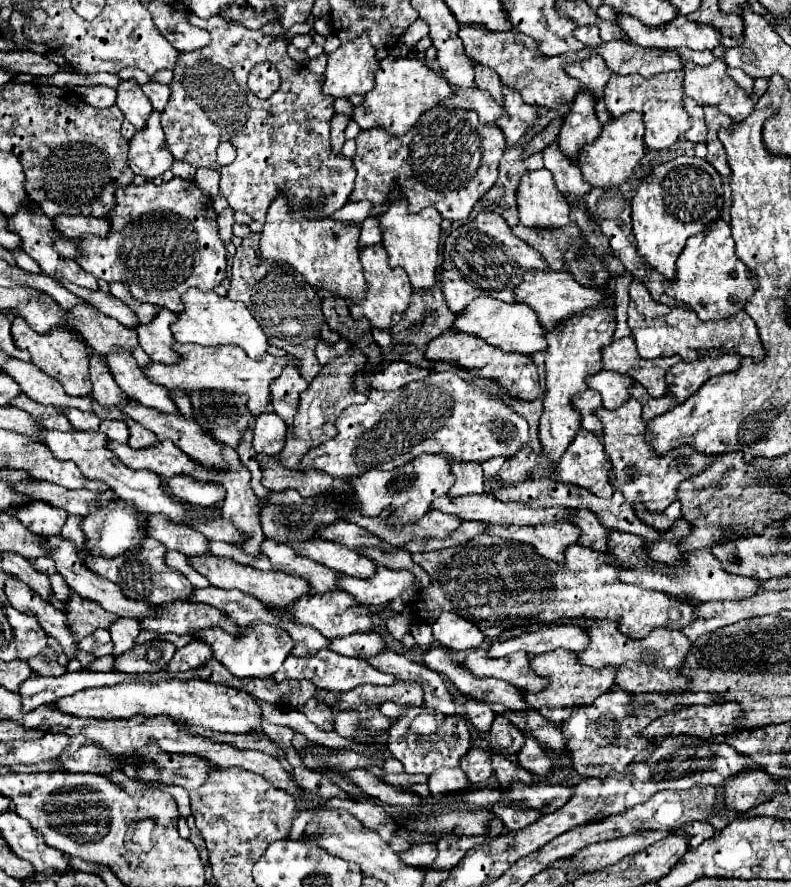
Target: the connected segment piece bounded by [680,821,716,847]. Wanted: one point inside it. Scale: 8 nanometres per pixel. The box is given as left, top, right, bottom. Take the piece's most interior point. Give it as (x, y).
(699, 831)

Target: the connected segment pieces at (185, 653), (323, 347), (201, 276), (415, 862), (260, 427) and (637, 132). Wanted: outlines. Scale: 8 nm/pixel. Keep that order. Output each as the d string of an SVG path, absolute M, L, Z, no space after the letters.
M194 639L186 647L176 651L176 655L172 657L172 663L168 663L166 669L188 671L188 669L204 665L208 659L212 659L212 647L208 647L208 643L204 643L200 639Z
M318 341L316 357L318 357L318 361L320 361L322 365L326 365L328 361L332 361L332 359L336 359L336 357L340 357L340 355L344 355L344 353L348 353L348 351L350 351L350 343L348 343L348 341L338 341L338 343L334 343L334 345L330 345L330 343L326 343L326 341Z
M174 177L170 181L164 181L162 185L154 185L148 181L146 185L138 187L132 183L116 191L116 201L116 209L112 211L112 215L108 215L112 223L110 235L104 239L94 235L82 239L80 247L84 247L84 255L80 255L80 259L76 261L86 273L108 283L120 281L138 301L152 303L174 313L180 313L184 309L180 297L190 287L196 287L200 291L212 291L222 283L222 279L226 277L226 247L218 237L218 215L212 207L212 197L202 193L194 185L194 181Z
M420 843L420 845L412 845L408 851L400 853L400 859L404 863L408 863L410 867L430 867L436 859L436 845L434 843Z
M264 413L256 419L252 447L260 455L278 455L286 441L286 423L276 413Z
M624 113L620 119L612 119L612 123L602 129L600 137L596 139L596 143L592 143L592 147L584 147L584 151L580 151L578 167L592 187L610 189L626 183L644 155L644 121L636 113Z

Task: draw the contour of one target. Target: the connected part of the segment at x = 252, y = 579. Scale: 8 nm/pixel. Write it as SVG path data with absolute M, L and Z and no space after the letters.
M212 557L212 559L190 559L192 567L204 575L212 585L220 587L220 589L238 589L246 595L252 595L256 599L260 599L264 605L270 607L286 607L286 605L294 605L298 599L302 599L304 595L312 595L312 585L306 579L294 577L294 575L284 575L282 571L258 571L254 567L248 565L240 565L228 557Z

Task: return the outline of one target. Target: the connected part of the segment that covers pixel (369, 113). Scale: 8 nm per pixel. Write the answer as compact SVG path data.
M386 57L380 61L374 71L376 87L364 97L364 105L354 107L354 121L362 129L384 127L390 135L400 137L406 135L414 123L424 115L424 111L440 105L454 91L448 87L446 79L434 71L430 71L420 59L414 57Z

